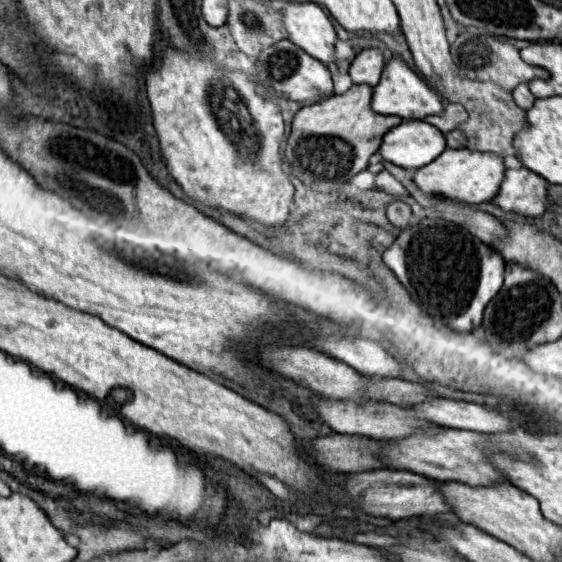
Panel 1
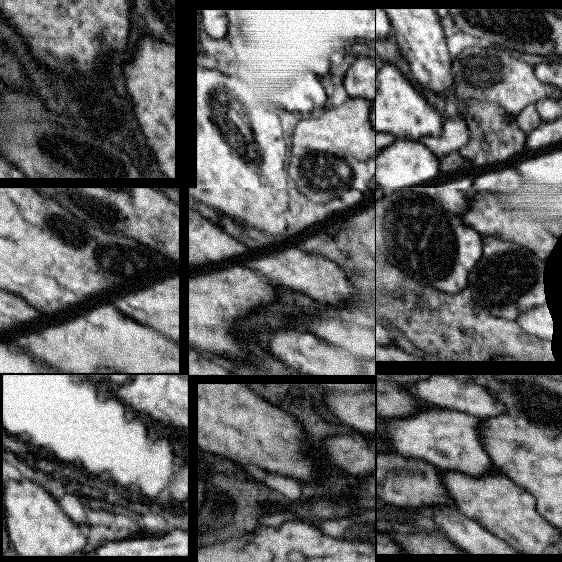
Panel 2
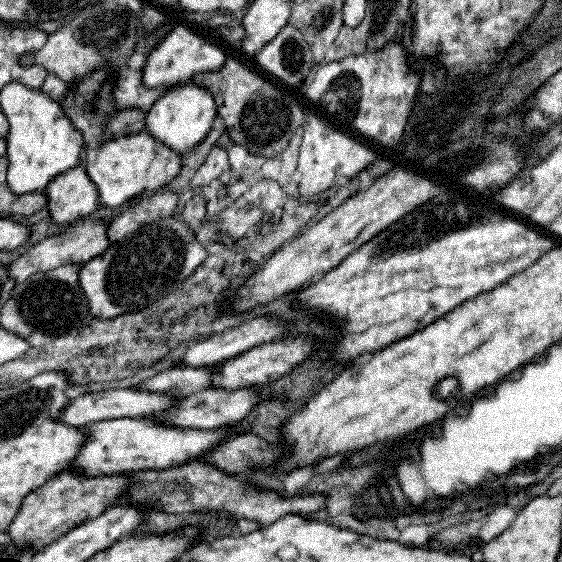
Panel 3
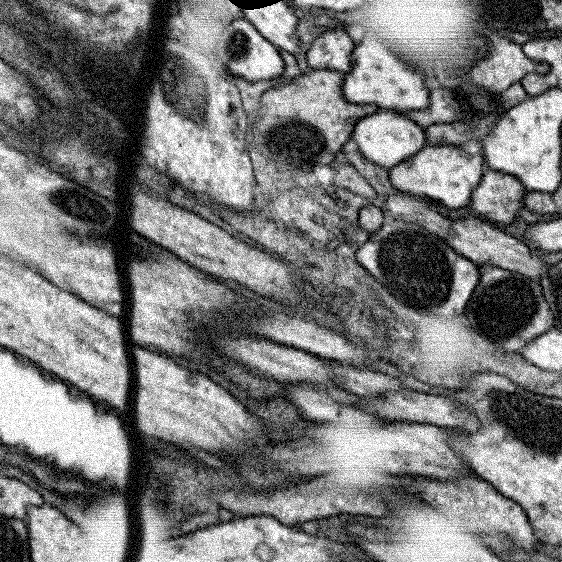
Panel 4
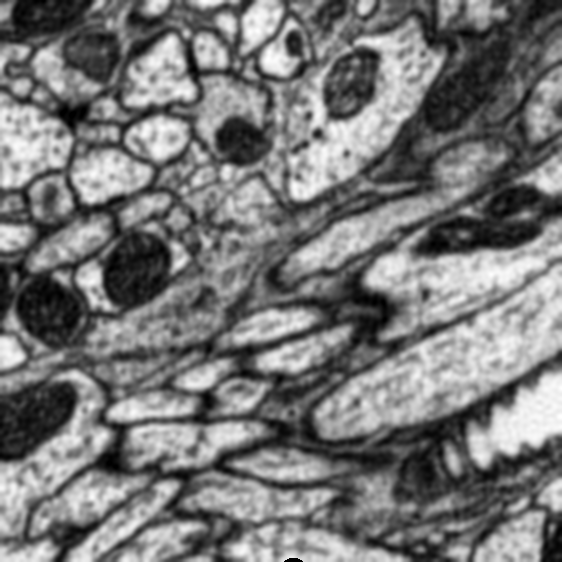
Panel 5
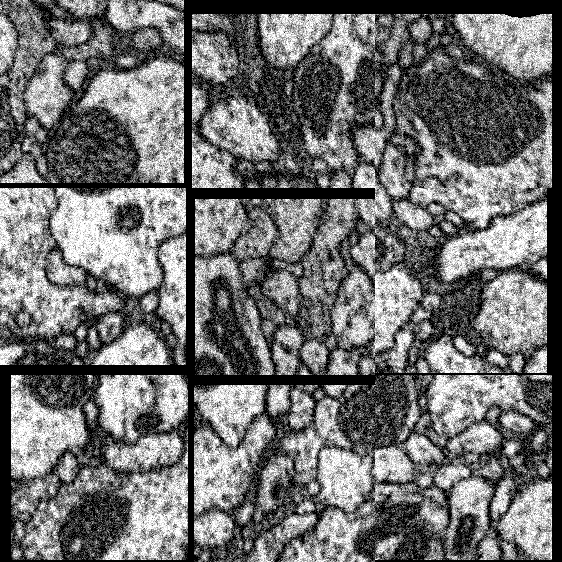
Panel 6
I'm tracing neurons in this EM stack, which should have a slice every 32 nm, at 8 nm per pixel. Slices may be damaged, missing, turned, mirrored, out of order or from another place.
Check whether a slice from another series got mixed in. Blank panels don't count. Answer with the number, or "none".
6

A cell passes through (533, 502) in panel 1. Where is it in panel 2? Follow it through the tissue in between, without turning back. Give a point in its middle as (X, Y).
(508, 512)

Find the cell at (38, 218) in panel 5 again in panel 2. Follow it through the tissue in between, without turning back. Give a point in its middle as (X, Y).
(498, 187)

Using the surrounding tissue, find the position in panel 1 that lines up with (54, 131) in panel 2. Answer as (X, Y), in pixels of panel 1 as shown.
(69, 133)

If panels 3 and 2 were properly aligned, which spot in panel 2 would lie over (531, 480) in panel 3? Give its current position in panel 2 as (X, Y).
(38, 465)

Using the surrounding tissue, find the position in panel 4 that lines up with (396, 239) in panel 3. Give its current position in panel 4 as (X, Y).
(148, 255)

